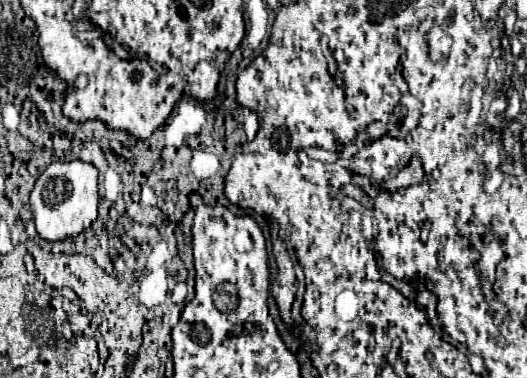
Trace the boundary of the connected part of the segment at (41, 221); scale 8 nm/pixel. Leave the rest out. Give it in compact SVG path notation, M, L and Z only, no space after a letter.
M62 161L52 163L36 181L32 193L30 193L30 211L34 213L36 231L42 239L48 241L60 241L66 237L74 237L88 229L98 213L98 169L92 163L86 161Z

